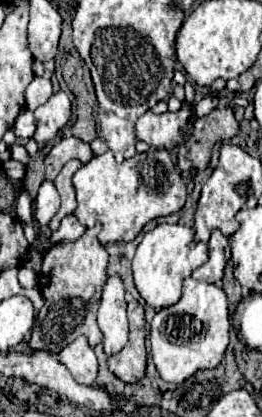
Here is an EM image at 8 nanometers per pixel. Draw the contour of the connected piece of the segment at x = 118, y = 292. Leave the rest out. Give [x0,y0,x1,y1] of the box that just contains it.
[97,274,129,356]

